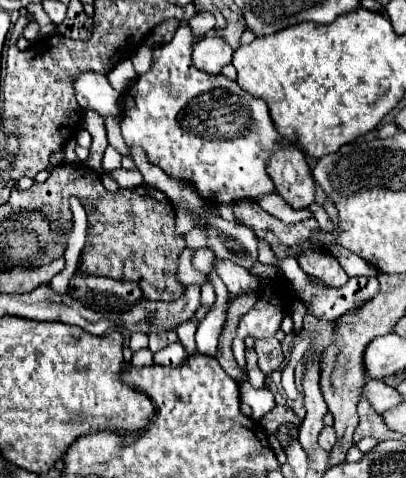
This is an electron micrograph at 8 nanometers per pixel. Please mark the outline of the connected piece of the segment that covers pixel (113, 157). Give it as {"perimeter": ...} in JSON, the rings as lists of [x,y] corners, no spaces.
{"perimeter":[[[107,147],[105,155],[103,155],[103,163],[101,163],[101,171],[103,173],[111,173],[113,169],[119,169],[119,153],[111,147]]]}

